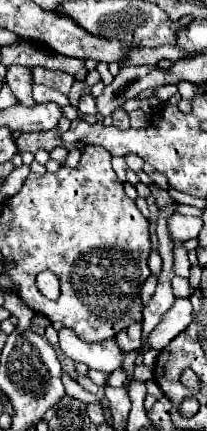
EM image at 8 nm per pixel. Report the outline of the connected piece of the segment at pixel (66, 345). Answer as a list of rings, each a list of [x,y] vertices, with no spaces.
[[[61,327],[59,345],[61,345],[61,351],[69,359],[77,363],[85,363],[89,369],[97,369],[103,373],[111,373],[119,369],[123,363],[123,353],[119,353],[119,345],[115,345],[115,339],[99,341],[99,343],[85,343],[71,329]]]

